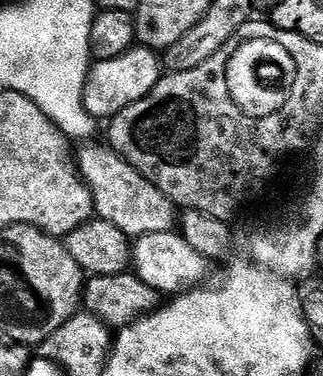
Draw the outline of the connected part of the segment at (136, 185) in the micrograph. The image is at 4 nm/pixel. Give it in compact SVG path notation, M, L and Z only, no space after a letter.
M86 142L77 151L78 168L93 193L96 216L100 220L113 223L133 239L147 234L172 232L179 219L179 211L173 201L167 199L153 183L131 167L123 157L118 156L110 146L97 143Z

